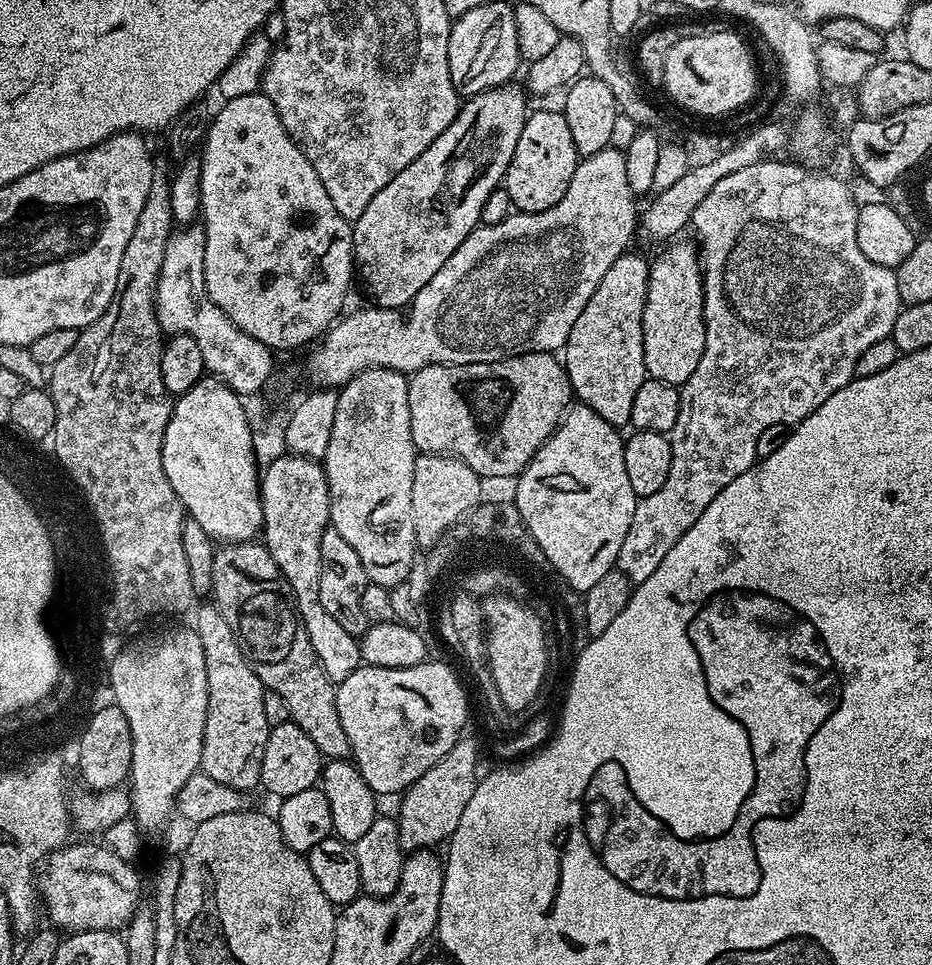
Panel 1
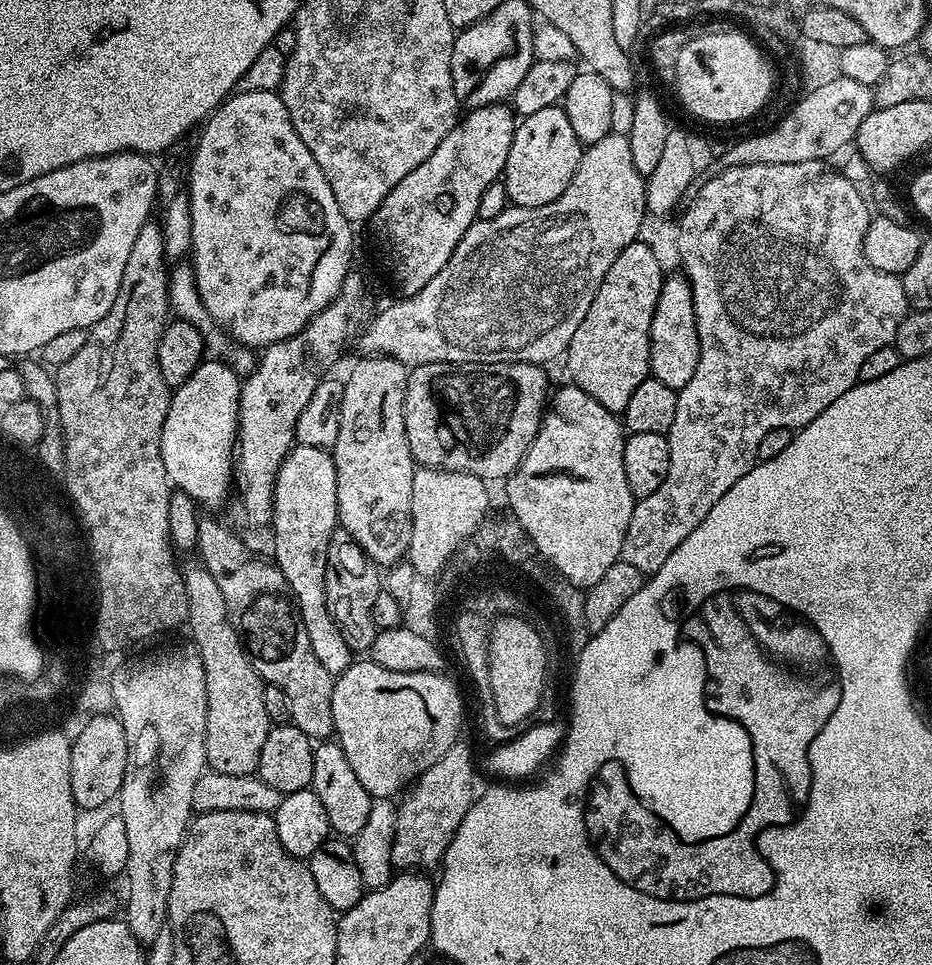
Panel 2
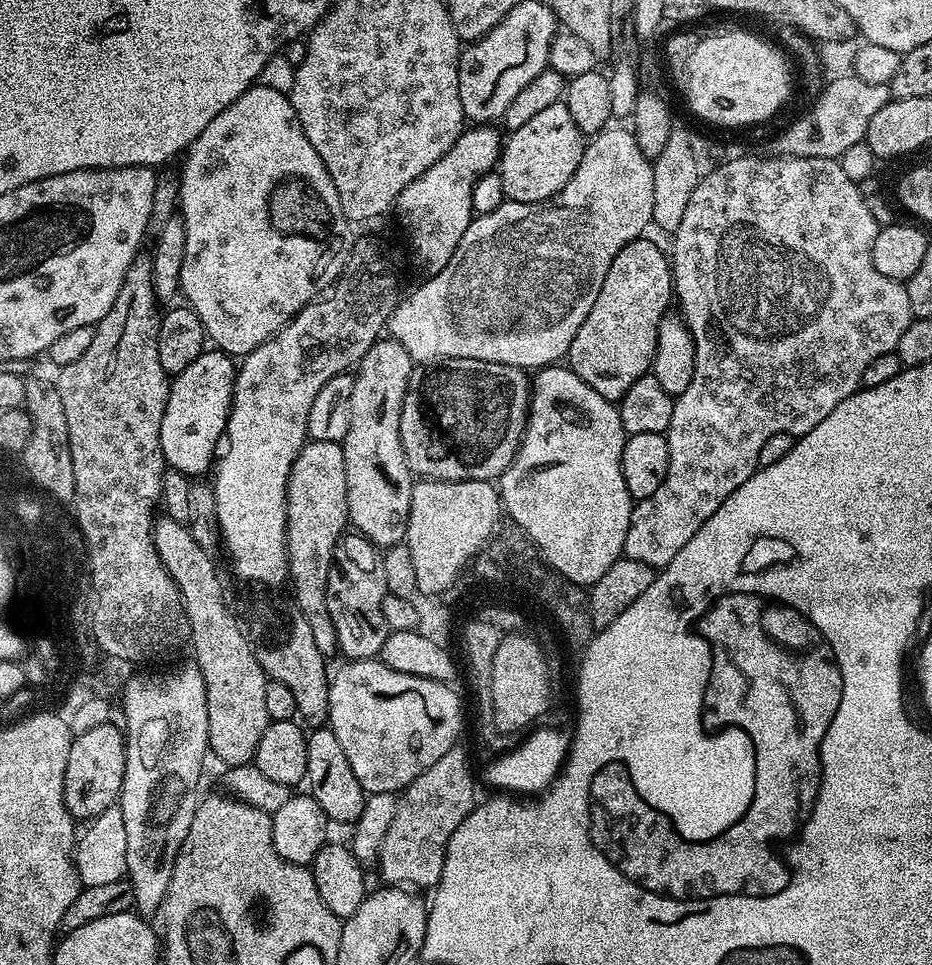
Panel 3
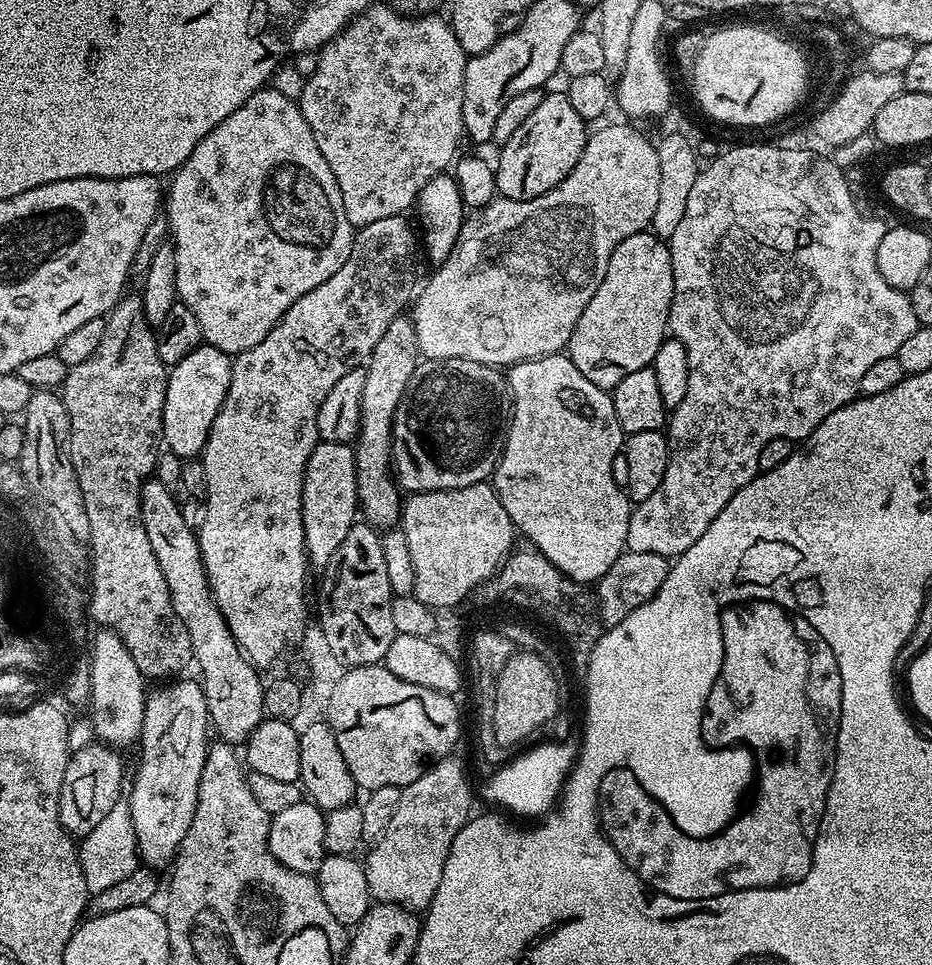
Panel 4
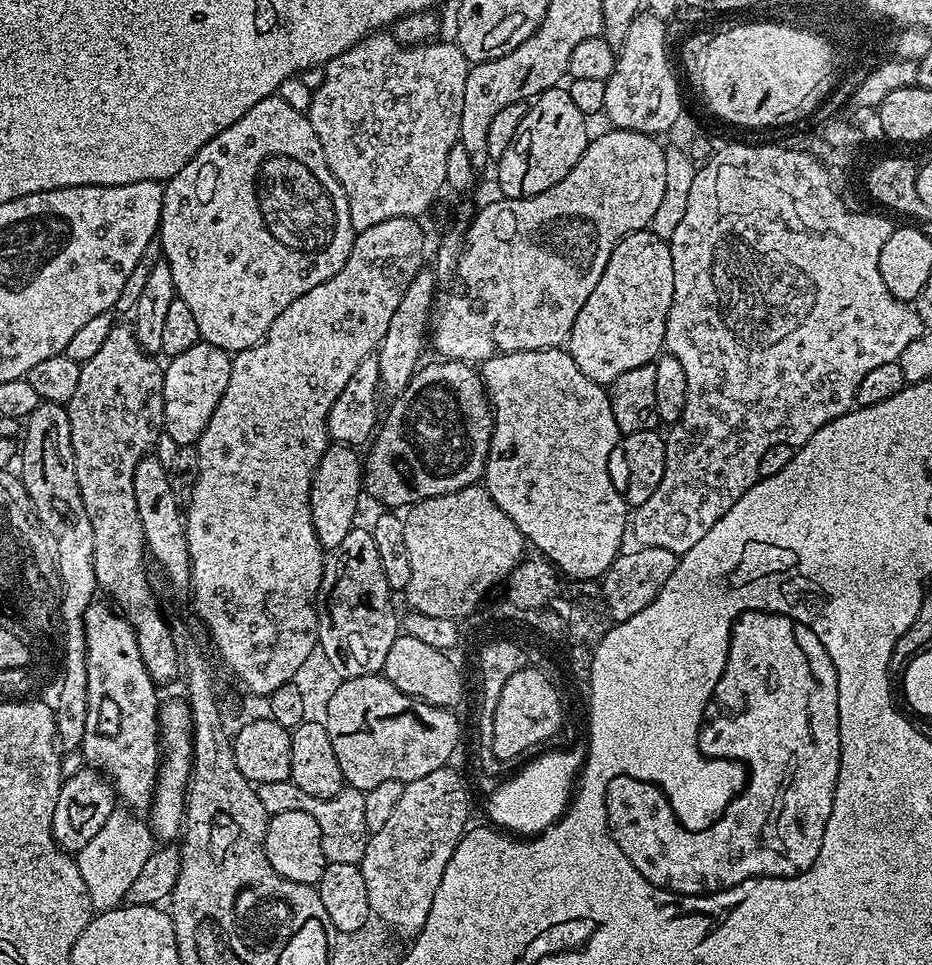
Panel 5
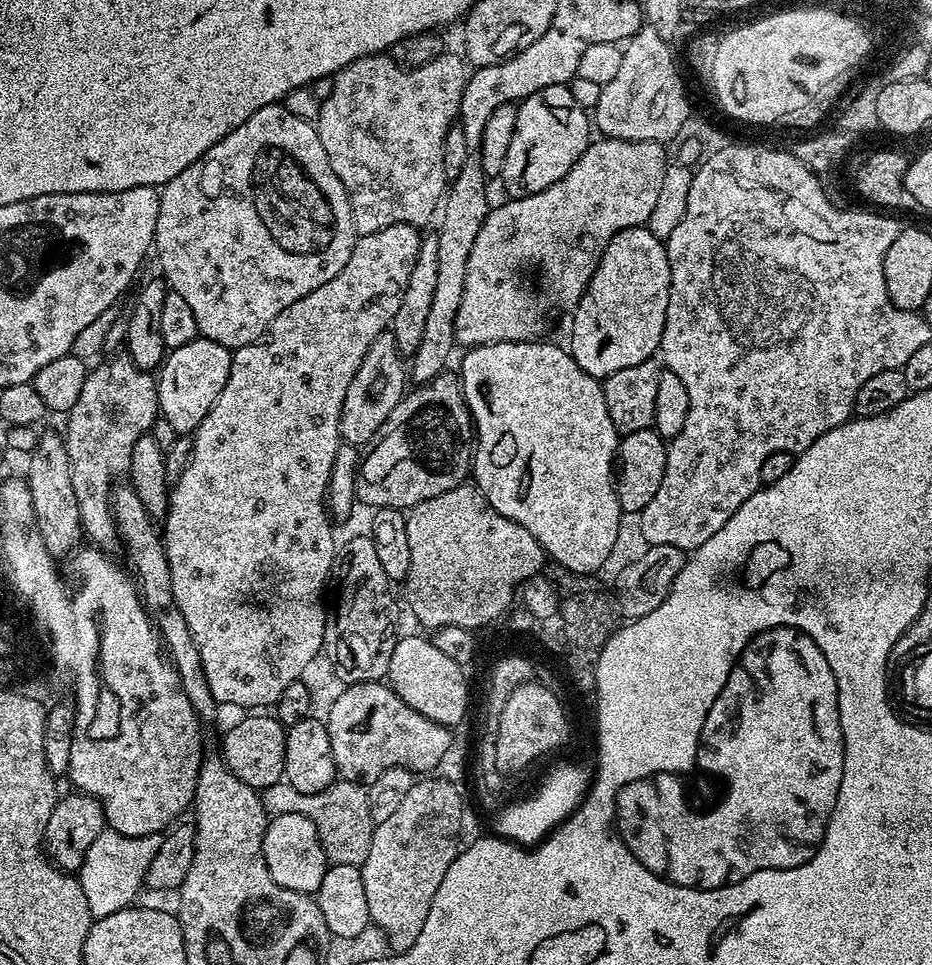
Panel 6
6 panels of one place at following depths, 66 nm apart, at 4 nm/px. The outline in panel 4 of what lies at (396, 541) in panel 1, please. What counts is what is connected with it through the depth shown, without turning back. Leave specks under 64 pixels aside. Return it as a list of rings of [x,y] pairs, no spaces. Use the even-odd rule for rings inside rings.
[[[407,315],[396,316],[386,326],[386,334],[378,338],[378,346],[368,355],[364,373],[366,386],[362,386],[362,402],[360,403],[360,433],[354,441],[357,472],[357,498],[359,511],[363,519],[377,530],[397,527],[402,520],[402,492],[396,482],[392,466],[392,423],[401,411],[404,392],[408,389],[410,378],[418,363],[416,336],[412,332],[412,321]]]

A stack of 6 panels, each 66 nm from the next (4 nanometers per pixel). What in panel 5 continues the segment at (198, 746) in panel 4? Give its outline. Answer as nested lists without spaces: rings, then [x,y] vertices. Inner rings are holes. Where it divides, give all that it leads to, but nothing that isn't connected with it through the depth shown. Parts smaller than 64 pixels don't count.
[[[165,699],[160,706],[160,766],[156,770],[156,788],[146,812],[146,820],[153,836],[160,842],[172,842],[181,835],[184,826],[184,810],[188,794],[188,779],[192,773],[192,711],[183,699]]]

